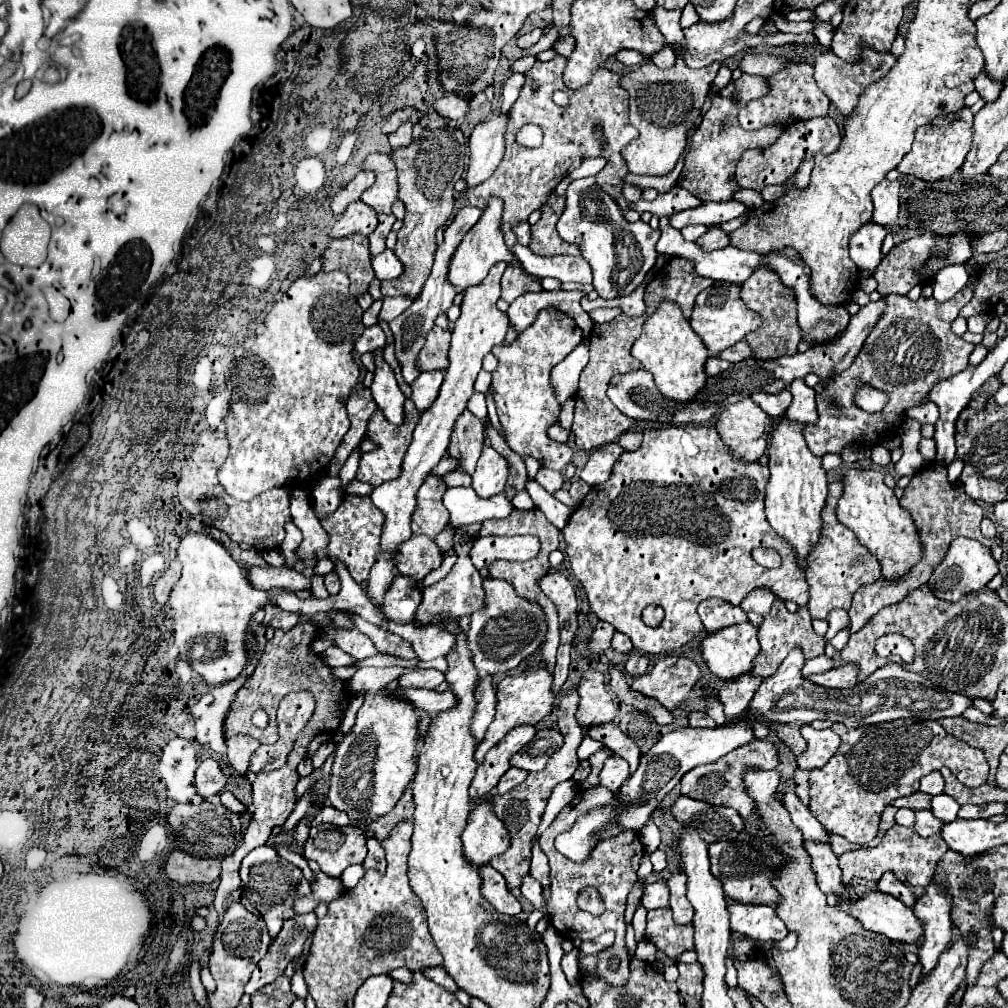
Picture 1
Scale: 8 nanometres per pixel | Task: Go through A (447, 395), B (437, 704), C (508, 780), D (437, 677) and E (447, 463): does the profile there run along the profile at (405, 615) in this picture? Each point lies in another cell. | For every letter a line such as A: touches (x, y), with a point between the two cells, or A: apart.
A: touches (387, 589)
B: apart
C: apart
D: apart
E: apart

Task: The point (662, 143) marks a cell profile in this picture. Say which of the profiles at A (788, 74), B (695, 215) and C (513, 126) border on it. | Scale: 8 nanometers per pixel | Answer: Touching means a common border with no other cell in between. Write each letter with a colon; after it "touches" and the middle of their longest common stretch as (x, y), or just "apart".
A: apart
B: apart
C: touches (629, 122)

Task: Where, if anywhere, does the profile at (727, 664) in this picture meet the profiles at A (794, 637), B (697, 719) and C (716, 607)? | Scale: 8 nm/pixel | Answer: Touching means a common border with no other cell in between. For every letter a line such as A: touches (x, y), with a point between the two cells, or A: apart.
A: touches (759, 650)
B: apart
C: touches (725, 626)

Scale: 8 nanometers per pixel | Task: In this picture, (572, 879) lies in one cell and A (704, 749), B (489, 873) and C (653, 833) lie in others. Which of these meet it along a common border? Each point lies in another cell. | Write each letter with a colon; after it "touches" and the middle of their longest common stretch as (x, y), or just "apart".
A: touches (597, 843)
B: apart
C: touches (641, 844)

